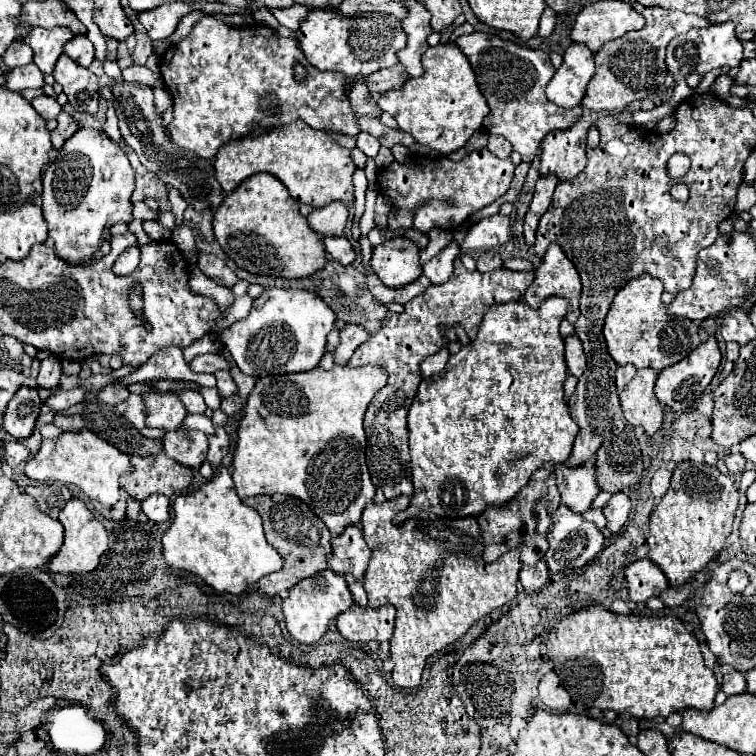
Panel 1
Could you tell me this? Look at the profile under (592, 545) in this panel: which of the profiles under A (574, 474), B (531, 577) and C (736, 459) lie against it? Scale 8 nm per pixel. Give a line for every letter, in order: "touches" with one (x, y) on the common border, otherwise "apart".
A: touches (571, 508)
B: touches (547, 565)
C: apart

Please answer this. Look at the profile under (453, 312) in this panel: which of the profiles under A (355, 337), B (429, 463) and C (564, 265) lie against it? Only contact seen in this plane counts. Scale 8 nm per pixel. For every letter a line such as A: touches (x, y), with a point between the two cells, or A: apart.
A: touches (357, 348)
B: touches (407, 437)
C: touches (529, 285)

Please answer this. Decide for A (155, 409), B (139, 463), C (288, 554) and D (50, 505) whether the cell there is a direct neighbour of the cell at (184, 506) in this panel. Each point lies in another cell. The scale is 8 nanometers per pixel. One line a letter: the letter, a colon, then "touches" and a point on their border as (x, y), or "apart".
A: apart
B: touches (179, 493)
C: touches (266, 539)
D: apart

